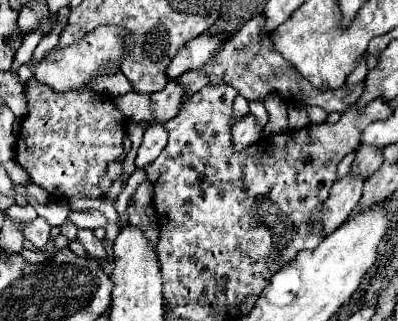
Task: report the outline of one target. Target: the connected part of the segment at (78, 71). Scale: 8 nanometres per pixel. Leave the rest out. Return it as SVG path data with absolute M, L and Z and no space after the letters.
M97 27L89 33L79 43L73 43L69 47L61 47L57 51L47 53L35 67L33 75L37 81L53 87L55 91L67 91L67 89L77 89L77 87L87 87L93 75L101 75L101 65L113 63L113 67L121 65L123 57L123 29L119 27Z

